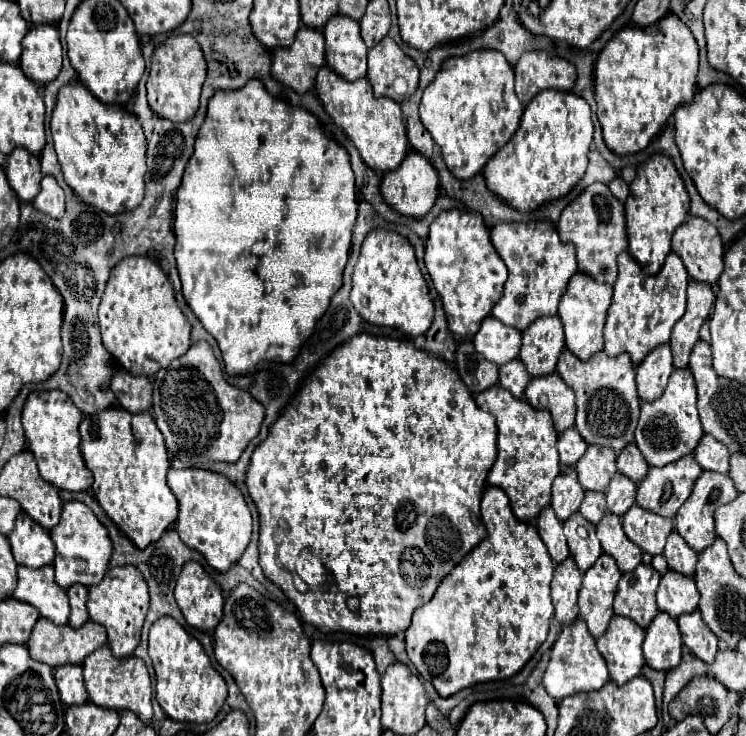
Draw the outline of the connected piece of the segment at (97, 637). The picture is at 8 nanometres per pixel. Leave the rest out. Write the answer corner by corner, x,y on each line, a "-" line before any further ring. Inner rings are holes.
39,618
33,632
31,632
27,648
29,648
29,654
31,654
33,660
49,664
51,668
57,668
57,666
63,666
63,664
83,664
85,656
89,656
93,650
101,648
105,642
107,642
107,632
97,622
89,620
81,628
75,630
69,624
57,626
47,618

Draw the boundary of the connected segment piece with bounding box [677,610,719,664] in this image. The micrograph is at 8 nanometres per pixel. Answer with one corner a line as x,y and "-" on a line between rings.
695,610
691,614
683,614
683,616
679,616
677,622
679,622
679,632
683,638
683,644
691,650
691,654
695,654
703,662
711,664
715,660
719,640
717,640
717,636
713,636
713,632
709,632
709,628
701,620
699,612

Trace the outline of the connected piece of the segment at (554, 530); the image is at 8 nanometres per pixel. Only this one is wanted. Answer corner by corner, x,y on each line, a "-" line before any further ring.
547,506
541,510
539,518
537,518
537,530
541,540
545,542
551,558
559,564
561,560
565,560
569,556
569,548
567,548
567,540
563,536
563,524
561,520
555,516
553,508

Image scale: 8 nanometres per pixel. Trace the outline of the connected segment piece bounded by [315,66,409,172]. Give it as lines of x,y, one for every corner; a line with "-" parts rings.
323,66
317,72
315,88
325,106
325,112
353,140
363,162
369,168
379,170
379,172
389,172
397,168
397,164
401,164
401,160
405,158
405,152
409,152
409,140
407,140
405,118
397,102
389,98
375,98
373,88
367,78
349,82
341,78
339,74
335,74
329,66

